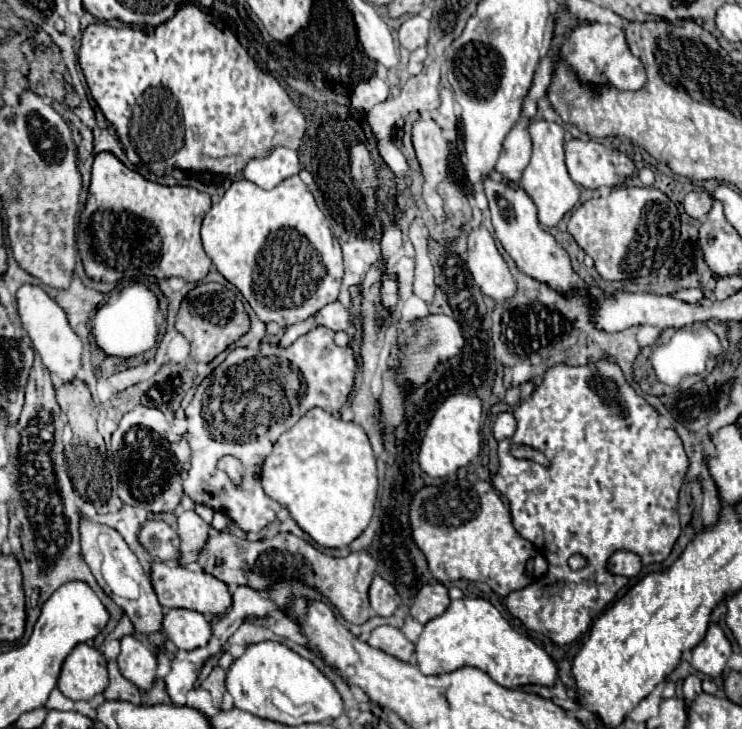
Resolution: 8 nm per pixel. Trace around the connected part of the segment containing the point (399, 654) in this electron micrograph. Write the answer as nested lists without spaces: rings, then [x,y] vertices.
[[[379,626],[371,632],[371,638],[369,638],[369,644],[373,648],[379,648],[399,660],[409,660],[415,652],[415,646],[411,640],[407,640],[403,636],[403,632],[399,628],[393,628],[393,626]]]

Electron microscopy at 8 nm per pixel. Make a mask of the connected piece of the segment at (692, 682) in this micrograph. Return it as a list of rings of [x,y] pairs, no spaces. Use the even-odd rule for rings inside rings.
[[[687,676],[685,682],[683,682],[685,700],[695,700],[701,692],[703,692],[703,688],[701,688],[701,678],[697,678],[697,676]]]

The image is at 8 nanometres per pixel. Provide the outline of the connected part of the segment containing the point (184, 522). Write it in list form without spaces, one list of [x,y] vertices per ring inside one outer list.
[[[187,510],[177,518],[177,532],[181,538],[181,562],[195,562],[199,550],[209,538],[211,524],[207,524],[195,510]]]

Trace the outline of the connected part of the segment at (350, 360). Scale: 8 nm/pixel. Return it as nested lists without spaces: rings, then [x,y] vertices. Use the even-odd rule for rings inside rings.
[[[323,326],[297,338],[287,350],[261,344],[253,356],[251,350],[233,348],[227,360],[201,382],[187,410],[189,430],[185,438],[191,446],[191,466],[183,484],[185,494],[193,502],[211,506],[213,510],[227,508],[233,524],[245,532],[263,530],[275,520],[275,512],[281,508],[261,488],[259,476],[265,456],[271,452],[275,440],[307,410],[323,408],[329,414],[337,414],[353,388],[355,370],[357,360],[353,350],[349,346],[337,348],[333,344],[333,332]],[[227,454],[243,464],[241,486],[235,486],[231,480],[211,482],[219,472],[217,462]]]

